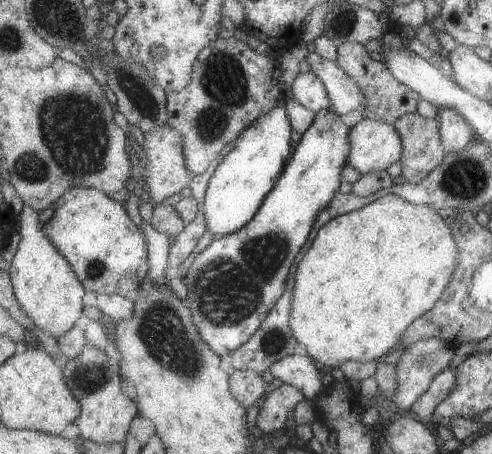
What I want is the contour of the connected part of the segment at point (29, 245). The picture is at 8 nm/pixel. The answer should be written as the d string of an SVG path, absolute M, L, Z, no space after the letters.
M24 205L17 215L17 220L23 237L9 268L15 294L23 310L35 321L35 324L41 330L59 338L75 327L73 324L81 318L85 308L83 306L85 285L67 257L59 252L56 244L46 235L40 220L40 211Z

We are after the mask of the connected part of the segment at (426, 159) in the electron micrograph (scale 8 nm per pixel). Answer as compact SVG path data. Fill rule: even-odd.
M418 113L404 114L401 118L398 118L394 126L402 134L404 144L404 153L401 160L399 160L403 165L404 174L403 178L399 180L407 180L413 184L422 183L427 178L427 175L433 172L446 159L447 152L442 141L439 118L428 119L420 116Z

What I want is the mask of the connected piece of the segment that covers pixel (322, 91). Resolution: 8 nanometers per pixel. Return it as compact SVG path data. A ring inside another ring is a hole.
M313 70L301 73L295 79L293 92L295 100L316 113L323 109L332 109L328 88Z

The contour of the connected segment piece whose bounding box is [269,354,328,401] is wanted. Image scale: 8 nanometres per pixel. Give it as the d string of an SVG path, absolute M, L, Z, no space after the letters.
M309 354L289 355L271 366L269 372L283 383L303 390L311 401L326 387L328 378L319 375L317 364Z

